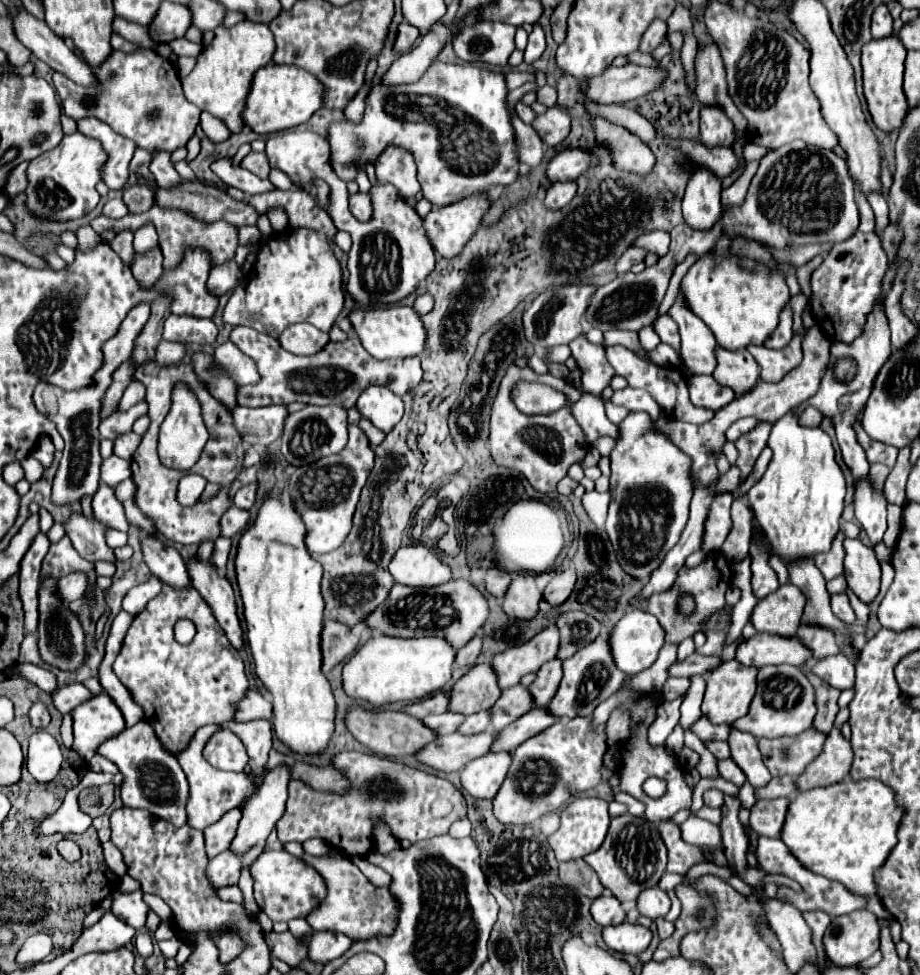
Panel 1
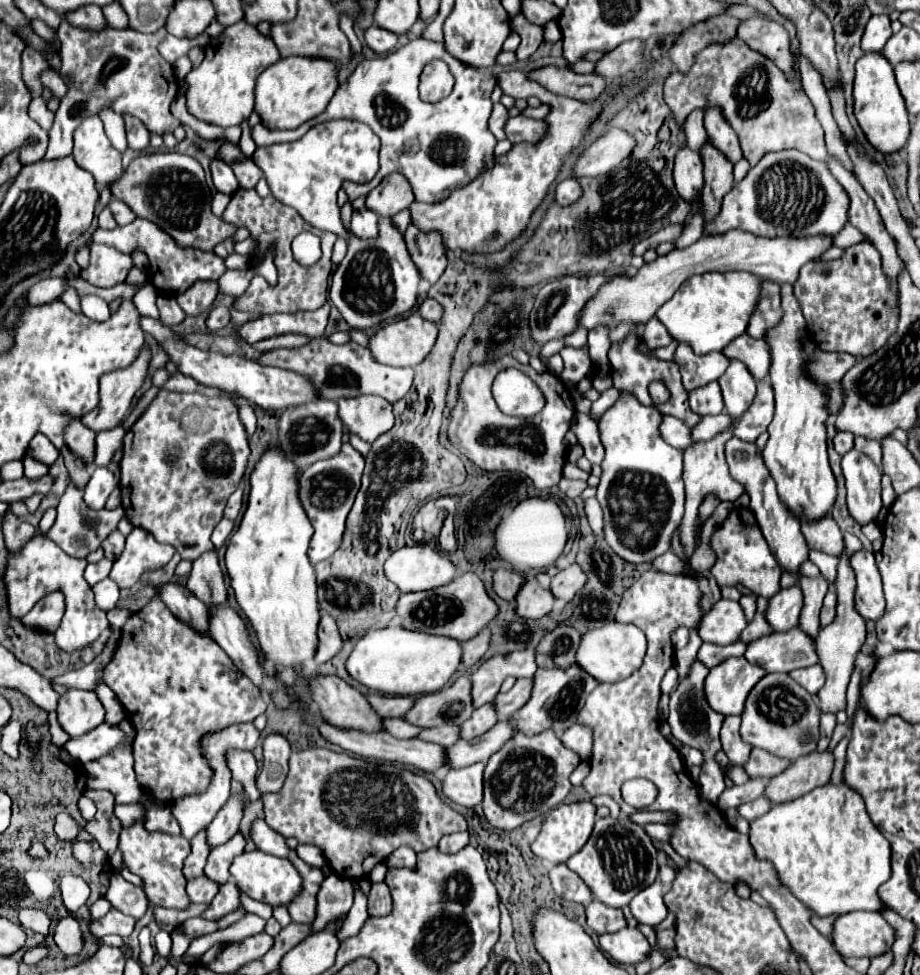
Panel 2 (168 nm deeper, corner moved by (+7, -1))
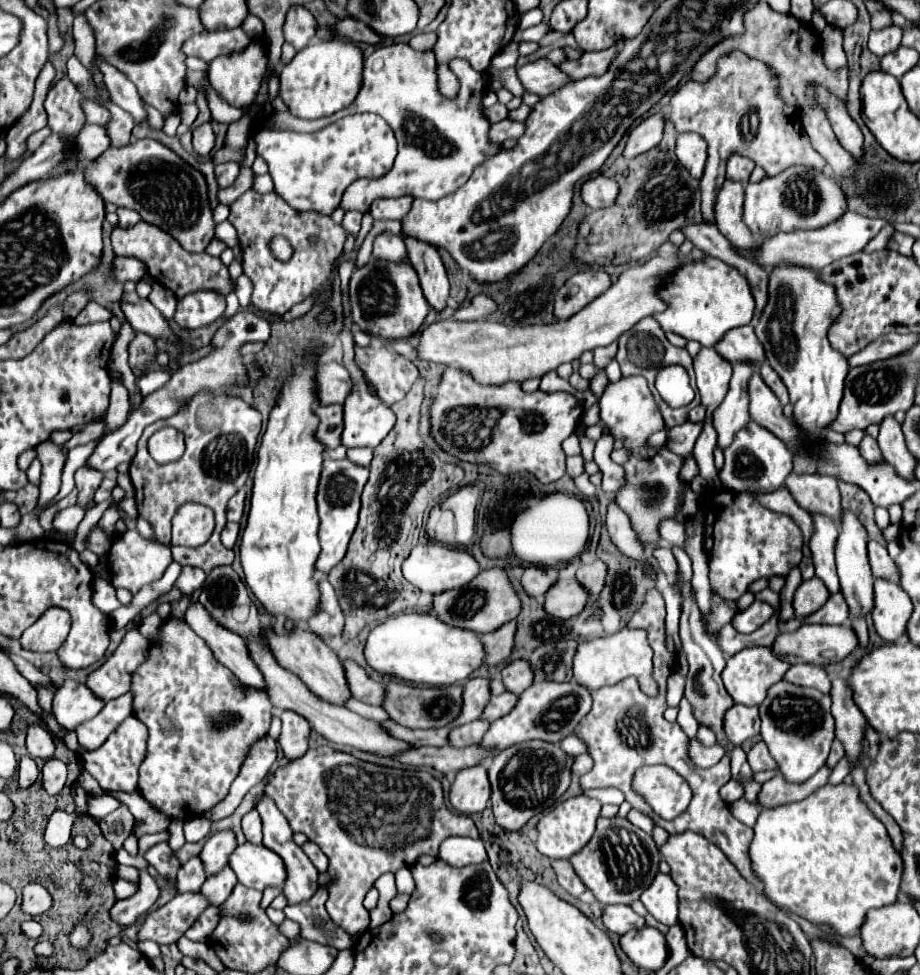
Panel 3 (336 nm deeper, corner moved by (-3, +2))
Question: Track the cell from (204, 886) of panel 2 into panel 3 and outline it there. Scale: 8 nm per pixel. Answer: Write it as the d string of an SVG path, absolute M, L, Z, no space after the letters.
M176 895L166 905L150 911L138 931L138 941L156 941L158 945L176 943L208 905L196 895Z

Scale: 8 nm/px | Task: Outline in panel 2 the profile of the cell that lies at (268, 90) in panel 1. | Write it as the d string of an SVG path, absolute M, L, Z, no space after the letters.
M290 56L282 58L276 64L268 66L256 82L256 98L254 98L254 112L260 116L262 124L268 130L290 130L298 124L318 116L334 96L338 88L336 80L338 66L330 60L316 60L316 58L300 58Z

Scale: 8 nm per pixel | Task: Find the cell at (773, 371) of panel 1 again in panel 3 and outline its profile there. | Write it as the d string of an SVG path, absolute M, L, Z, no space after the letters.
M744 325L728 331L720 339L720 343L716 343L716 351L728 363L736 363L736 359L752 359L752 363L760 365L764 359L764 349L760 347L760 341L756 339L752 325Z

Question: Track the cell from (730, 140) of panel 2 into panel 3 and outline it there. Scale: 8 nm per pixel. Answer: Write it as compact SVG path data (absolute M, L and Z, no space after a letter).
M734 155L732 159L728 159L728 171L726 171L726 177L730 181L740 181L744 185L748 185L748 179L750 179L750 173L754 169L754 163L746 157L740 157L740 155Z

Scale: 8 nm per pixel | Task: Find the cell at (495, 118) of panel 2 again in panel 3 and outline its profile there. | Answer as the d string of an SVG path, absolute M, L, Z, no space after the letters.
M500 103L484 109L484 117L486 117L490 123L496 123L496 121L500 121L500 119L506 119L506 115L508 115L508 109L506 109L506 105L500 105Z

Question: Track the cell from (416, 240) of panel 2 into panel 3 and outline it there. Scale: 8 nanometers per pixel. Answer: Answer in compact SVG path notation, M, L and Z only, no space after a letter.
M406 237L404 243L408 247L408 259L412 267L416 267L426 301L434 311L442 311L450 295L450 285L438 249L434 245L416 241L412 237Z

